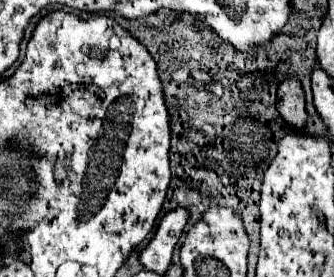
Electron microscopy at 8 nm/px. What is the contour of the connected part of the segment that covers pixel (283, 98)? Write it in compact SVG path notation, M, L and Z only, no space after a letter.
M287 77L281 81L277 89L277 111L281 117L295 129L301 129L307 121L305 113L305 93L301 89L299 79Z

